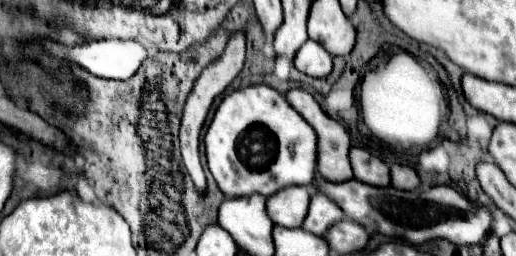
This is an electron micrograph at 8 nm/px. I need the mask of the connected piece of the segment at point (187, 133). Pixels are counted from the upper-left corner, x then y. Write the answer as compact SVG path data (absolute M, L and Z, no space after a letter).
M233 32L233 36L229 36L225 52L213 60L213 64L209 64L209 68L205 68L205 72L201 72L201 78L195 80L193 90L189 92L185 106L183 106L183 118L181 118L181 128L179 128L179 140L181 140L181 154L183 154L183 162L187 172L191 174L195 186L199 192L205 190L205 174L203 168L199 164L199 134L203 128L203 122L207 118L207 112L215 100L215 96L219 96L229 84L231 80L241 72L243 68L243 60L245 60L245 32Z

